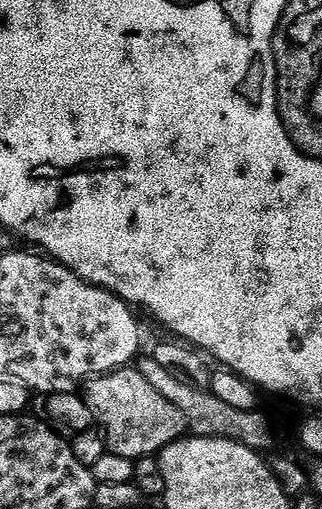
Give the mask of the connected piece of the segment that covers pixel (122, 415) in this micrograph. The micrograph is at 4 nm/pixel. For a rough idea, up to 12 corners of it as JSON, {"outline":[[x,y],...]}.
{"outline":[[125,367],[83,386],[105,450],[133,462],[185,436],[166,395]]}

